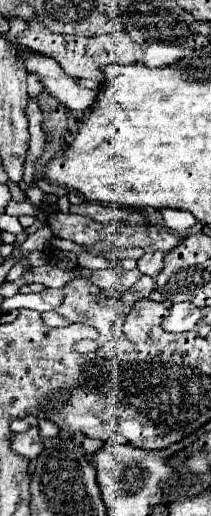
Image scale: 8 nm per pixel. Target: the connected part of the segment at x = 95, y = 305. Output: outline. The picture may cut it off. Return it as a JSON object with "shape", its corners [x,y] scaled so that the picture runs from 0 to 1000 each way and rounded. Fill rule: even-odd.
{"shape":[[[678,535],[640,554],[611,558],[611,566],[592,574],[573,574],[564,581],[507,581],[498,574],[479,574],[469,558],[450,550],[431,550],[422,543],[336,543],[318,554],[308,554],[308,585],[299,593],[270,597],[270,605],[289,612],[308,612],[327,624],[374,624],[374,628],[412,628],[412,632],[441,632],[460,636],[469,643],[469,655],[460,659],[384,659],[365,671],[365,682],[441,682],[460,678],[469,671],[488,671],[498,663],[517,663],[526,655],[564,655],[583,647],[583,628],[592,628],[592,612],[611,609],[621,593],[706,574],[725,562],[725,539],[716,535]]]}

